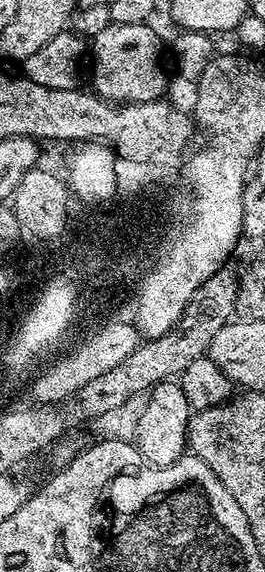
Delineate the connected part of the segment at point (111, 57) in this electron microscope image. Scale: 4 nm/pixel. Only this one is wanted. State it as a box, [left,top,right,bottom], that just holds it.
[91,25,168,105]

